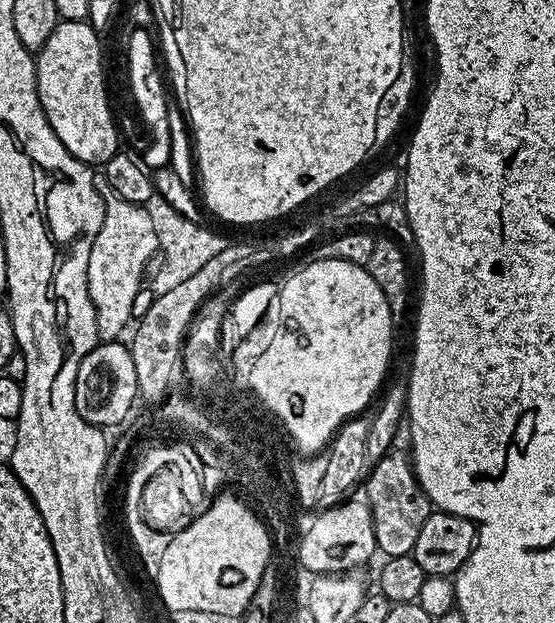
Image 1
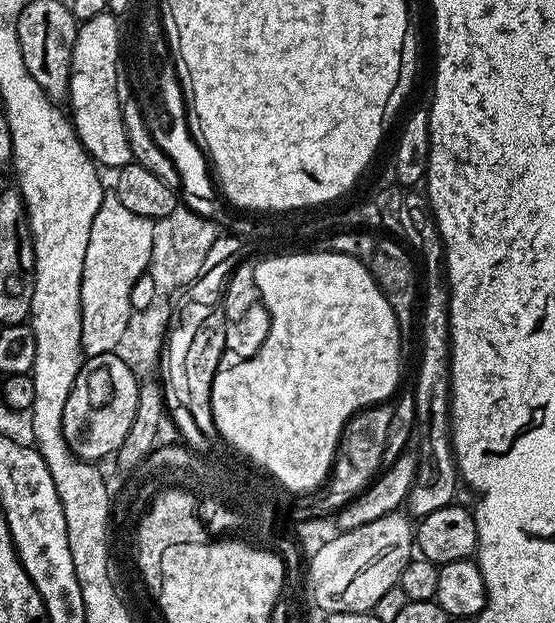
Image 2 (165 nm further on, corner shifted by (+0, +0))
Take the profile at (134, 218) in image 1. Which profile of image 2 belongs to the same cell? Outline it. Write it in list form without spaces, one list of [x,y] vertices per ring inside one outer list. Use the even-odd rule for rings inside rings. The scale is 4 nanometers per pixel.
[[[115,194],[105,195],[98,214],[94,214],[94,226],[90,226],[90,242],[86,242],[86,262],[82,266],[80,313],[85,357],[116,351],[133,311],[130,290],[134,290],[134,282],[147,273],[153,246],[153,221],[126,210]]]

